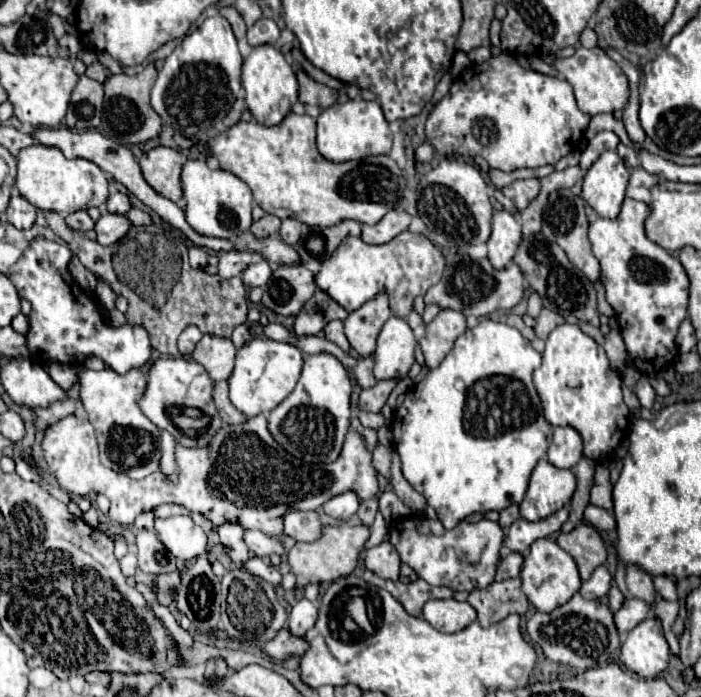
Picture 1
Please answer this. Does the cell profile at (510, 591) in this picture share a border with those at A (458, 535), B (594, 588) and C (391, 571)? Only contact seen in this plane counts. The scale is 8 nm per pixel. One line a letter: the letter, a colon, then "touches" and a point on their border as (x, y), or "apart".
A: touches (482, 588)
B: apart
C: apart

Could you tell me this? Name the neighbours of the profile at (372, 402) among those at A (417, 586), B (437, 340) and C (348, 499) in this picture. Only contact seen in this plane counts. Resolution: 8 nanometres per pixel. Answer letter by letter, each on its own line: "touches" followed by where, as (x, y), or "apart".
A: apart
B: apart
C: apart

